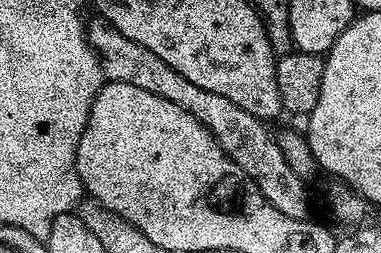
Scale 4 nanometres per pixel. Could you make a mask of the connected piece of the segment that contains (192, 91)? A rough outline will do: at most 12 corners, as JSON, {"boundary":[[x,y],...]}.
{"boundary":[[107,22],[87,25],[105,81],[194,114],[282,214],[313,215],[265,121]]}

